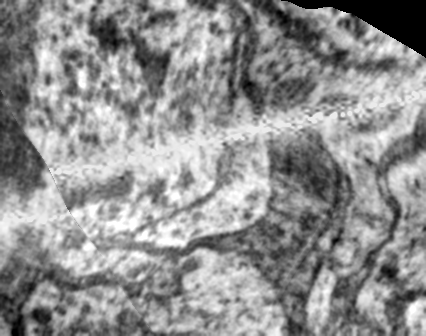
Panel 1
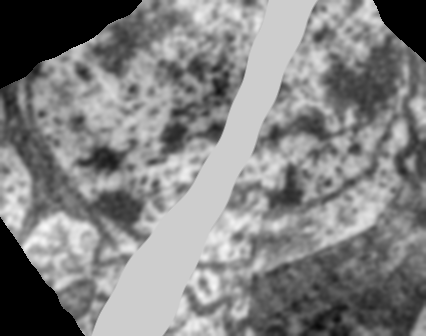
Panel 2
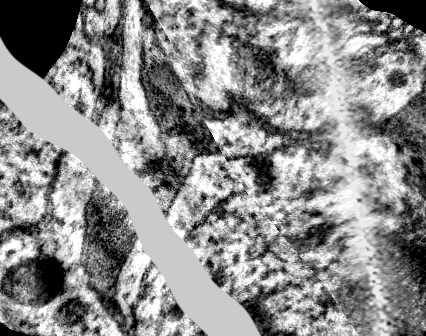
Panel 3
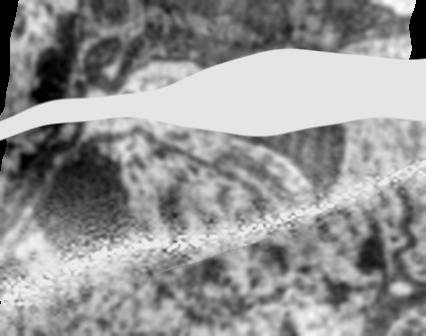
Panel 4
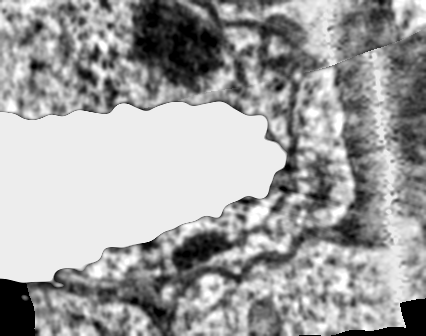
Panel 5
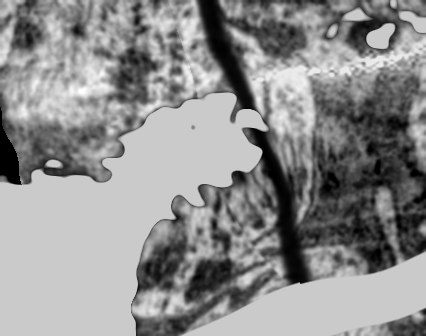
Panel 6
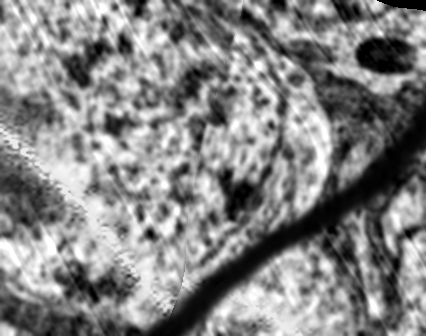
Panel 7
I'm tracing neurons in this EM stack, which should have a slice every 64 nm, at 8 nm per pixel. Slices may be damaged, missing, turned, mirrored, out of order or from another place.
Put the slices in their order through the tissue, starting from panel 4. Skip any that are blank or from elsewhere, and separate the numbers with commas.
4, 5, 2, 6, 7, 1, 3

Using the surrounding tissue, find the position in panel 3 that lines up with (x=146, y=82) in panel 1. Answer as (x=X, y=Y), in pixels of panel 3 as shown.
(x=257, y=304)

